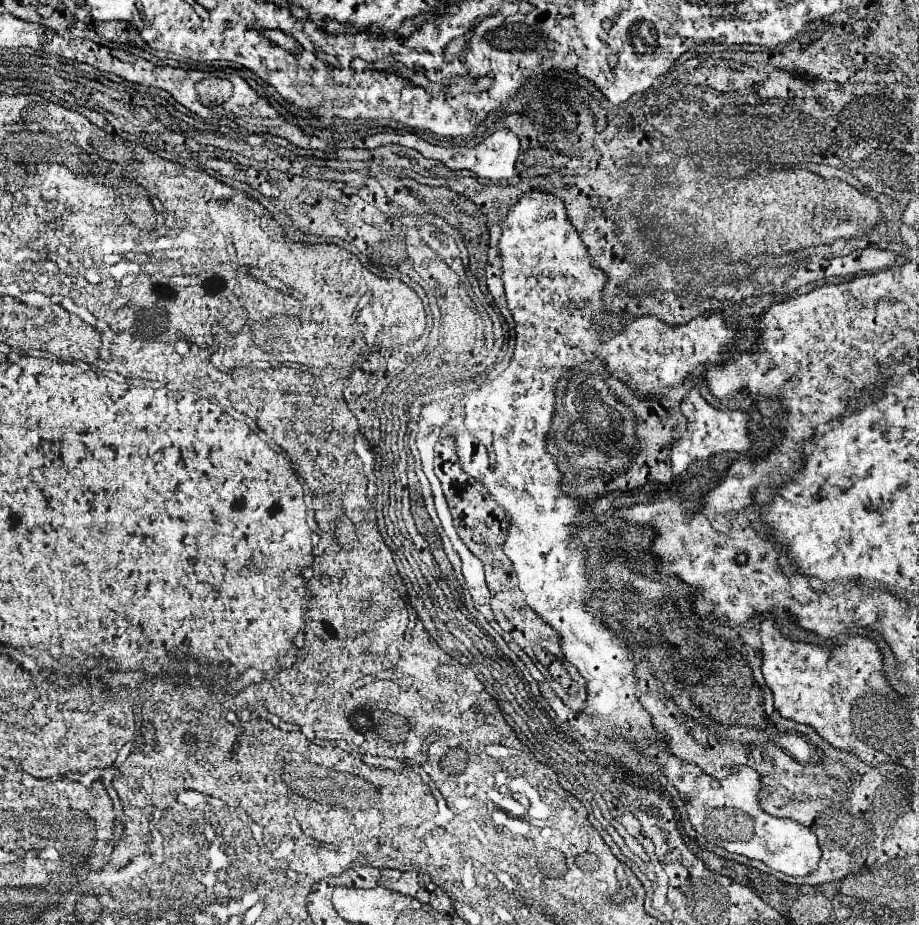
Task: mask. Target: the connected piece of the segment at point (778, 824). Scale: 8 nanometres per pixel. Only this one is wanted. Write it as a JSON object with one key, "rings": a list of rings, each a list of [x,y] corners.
{"rings":[[[669,756],[669,782],[677,788],[681,800],[687,806],[689,820],[695,830],[705,830],[705,814],[713,806],[733,806],[733,852],[743,854],[751,860],[761,860],[769,868],[789,876],[807,876],[817,870],[821,860],[821,848],[817,836],[803,824],[789,818],[777,818],[761,810],[757,794],[761,792],[761,774],[751,766],[739,766],[731,776],[717,780],[705,774],[699,766],[687,764],[675,756]]]}

